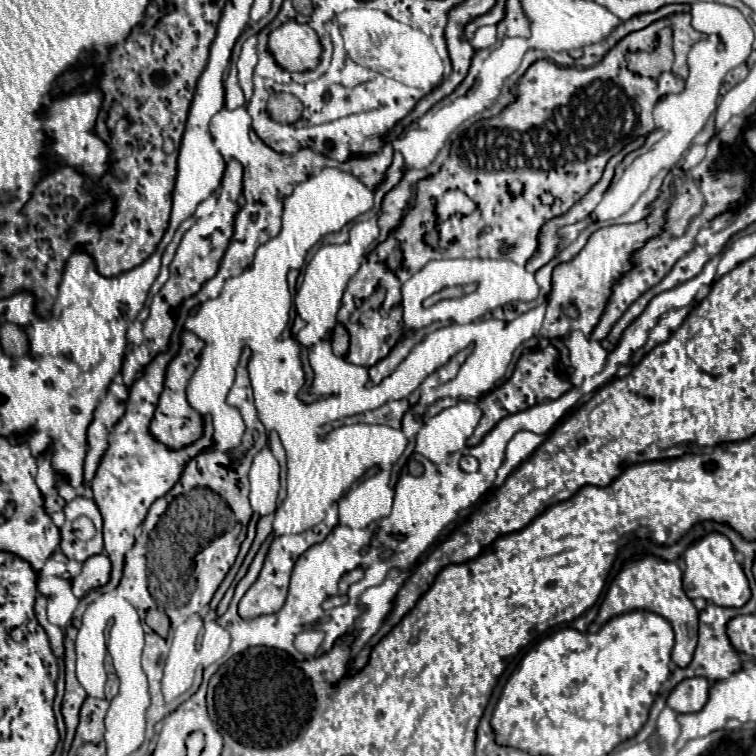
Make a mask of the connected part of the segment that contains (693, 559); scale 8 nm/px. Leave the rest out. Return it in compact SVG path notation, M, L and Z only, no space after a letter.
M709 532L703 538L691 542L683 558L687 564L683 572L683 590L691 600L705 598L707 602L713 602L717 606L729 606L729 608L739 608L749 600L751 596L749 582L743 574L743 568L735 560L735 552L727 536L719 532Z

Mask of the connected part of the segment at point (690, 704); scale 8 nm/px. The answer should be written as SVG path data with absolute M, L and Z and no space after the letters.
M699 676L685 678L669 694L667 706L679 714L699 712L707 702L707 694L709 694L709 682L705 678Z

